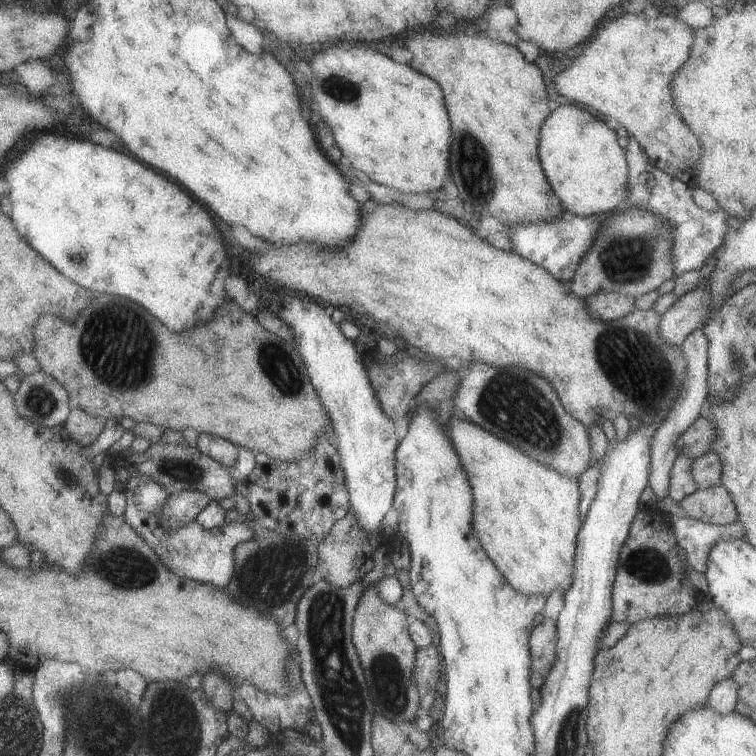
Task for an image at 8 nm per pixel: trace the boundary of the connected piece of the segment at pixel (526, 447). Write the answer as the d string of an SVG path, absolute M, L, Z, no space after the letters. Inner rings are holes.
M479 361L470 362L465 368L456 369L456 372L459 376L459 384L453 396L453 407L461 410L473 424L477 424L479 428L505 442L511 442L511 446L531 456L531 460L553 468L561 476L575 478L578 481L579 476L589 468L593 458L587 428L565 412L557 394L553 392L551 384L545 378L517 366L496 367Z

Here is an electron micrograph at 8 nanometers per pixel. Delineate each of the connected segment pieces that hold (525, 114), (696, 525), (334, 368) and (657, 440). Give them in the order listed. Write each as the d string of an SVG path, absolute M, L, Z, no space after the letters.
M457 30L457 32L415 32L411 36L405 38L405 48L413 54L411 56L411 62L409 62L411 68L414 68L417 72L427 75L431 80L434 80L441 90L443 90L443 98L445 98L445 108L447 108L447 114L451 122L451 136L449 143L449 171L450 177L453 180L455 186L459 188L458 196L473 206L473 212L481 214L481 216L491 216L498 222L503 224L504 227L508 227L509 224L533 224L533 222L553 222L553 220L559 220L565 213L559 199L555 196L553 190L551 190L550 184L547 182L541 164L539 162L537 154L537 136L539 136L539 126L543 124L546 116L549 116L549 108L547 107L547 94L545 94L545 84L541 80L541 72L535 63L523 60L521 52L517 52L517 48L509 46L509 44L501 44L497 40L491 40L489 36L485 34L475 34L475 32L465 32L465 30Z
M674 517L672 524L676 543L685 550L687 564L703 574L705 572L705 562L707 562L707 550L711 544L717 540L727 540L727 538L741 538L745 540L739 522L727 526L711 525L695 520L691 517Z
M283 296L281 302L269 304L267 310L289 326L289 332L293 334L293 346L301 356L310 383L331 422L329 439L339 455L349 494L349 511L367 537L377 534L382 530L381 520L393 502L396 487L395 450L398 442L393 422L379 408L379 401L363 368L363 360L355 350L355 343L340 331L339 325L326 316L315 302Z
M701 329L692 330L685 336L683 342L679 346L685 362L687 364L687 376L681 384L681 390L673 402L673 406L669 408L665 420L660 422L653 430L653 434L649 436L649 456L650 456L650 473L648 474L648 484L654 492L658 501L667 498L667 484L669 484L669 472L671 466L678 454L677 438L689 428L697 418L703 416L708 408L707 394L707 338Z

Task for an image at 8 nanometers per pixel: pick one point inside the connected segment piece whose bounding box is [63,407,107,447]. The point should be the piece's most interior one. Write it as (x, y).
(82, 428)

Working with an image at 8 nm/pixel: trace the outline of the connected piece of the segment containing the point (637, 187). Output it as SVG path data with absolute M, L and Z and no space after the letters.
M627 138L625 160L627 162L626 206L641 208L645 212L653 212L661 218L665 216L665 220L669 222L671 232L673 232L671 260L673 260L674 276L679 276L679 274L689 272L689 270L697 270L699 266L714 256L715 249L719 248L723 242L725 232L729 228L726 223L729 214L721 208L717 208L715 212L699 208L691 198L691 185L659 170L645 156L643 148L637 144L634 138Z

